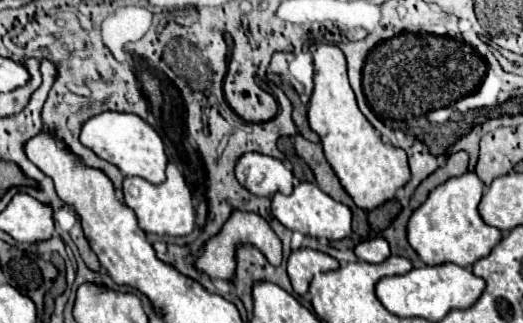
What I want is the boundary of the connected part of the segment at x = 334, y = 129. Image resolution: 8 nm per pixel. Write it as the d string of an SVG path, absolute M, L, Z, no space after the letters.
M311 44L315 64L315 88L309 100L309 126L319 134L323 152L335 170L341 186L363 210L373 210L391 200L409 178L407 154L401 148L383 144L375 128L367 122L355 102L355 94L347 80L347 64L343 52L335 44Z

